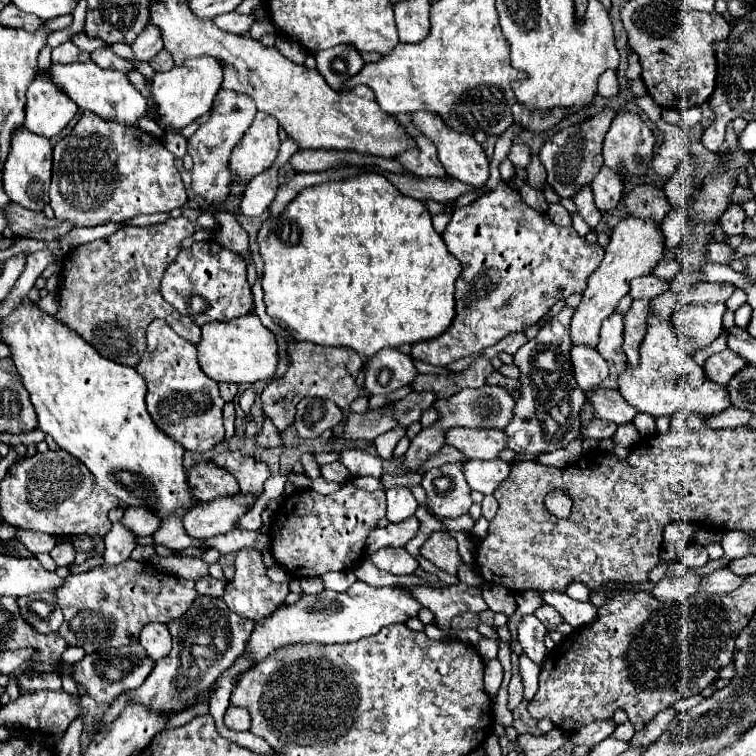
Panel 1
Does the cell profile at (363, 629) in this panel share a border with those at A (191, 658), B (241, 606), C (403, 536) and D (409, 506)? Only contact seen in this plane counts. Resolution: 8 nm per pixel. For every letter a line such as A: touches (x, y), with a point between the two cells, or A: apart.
A: touches (248, 638)
B: touches (270, 613)
C: apart
D: apart

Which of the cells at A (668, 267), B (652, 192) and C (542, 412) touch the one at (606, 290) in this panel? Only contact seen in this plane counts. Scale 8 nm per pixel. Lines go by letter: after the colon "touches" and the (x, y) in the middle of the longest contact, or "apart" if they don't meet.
A: touches (655, 265)
B: touches (644, 219)
C: touches (569, 328)

